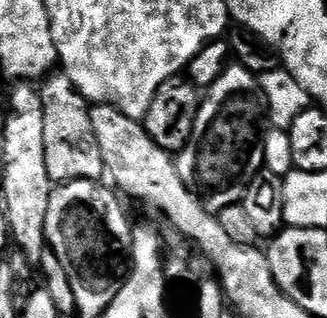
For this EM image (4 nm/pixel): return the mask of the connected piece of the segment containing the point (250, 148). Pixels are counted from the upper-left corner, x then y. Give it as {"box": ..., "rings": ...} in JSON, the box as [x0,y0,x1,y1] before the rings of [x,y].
{"box":[175,64,268,212],"rings":[[[230,64],[222,72],[222,76],[218,76],[218,80],[214,80],[214,84],[207,87],[206,93],[200,99],[198,116],[194,120],[194,132],[180,153],[175,155],[178,176],[182,176],[189,190],[207,210],[219,212],[227,206],[237,205],[243,199],[254,176],[264,169],[264,136],[268,125],[268,105],[259,77],[251,74],[242,65]]]}

